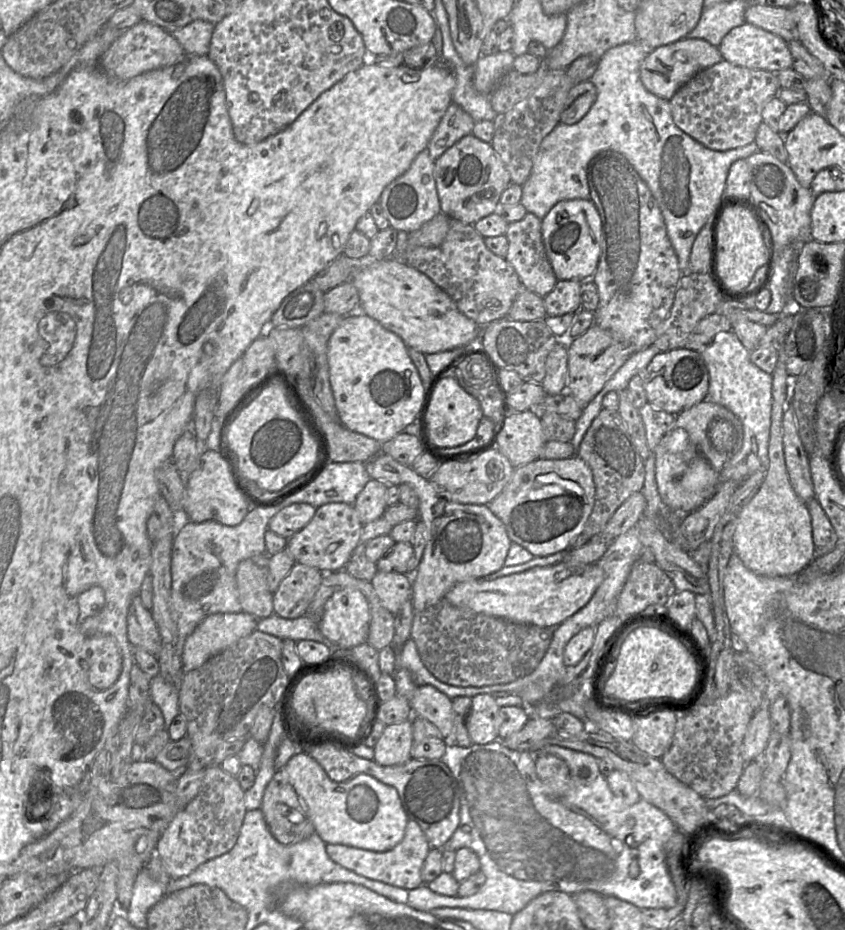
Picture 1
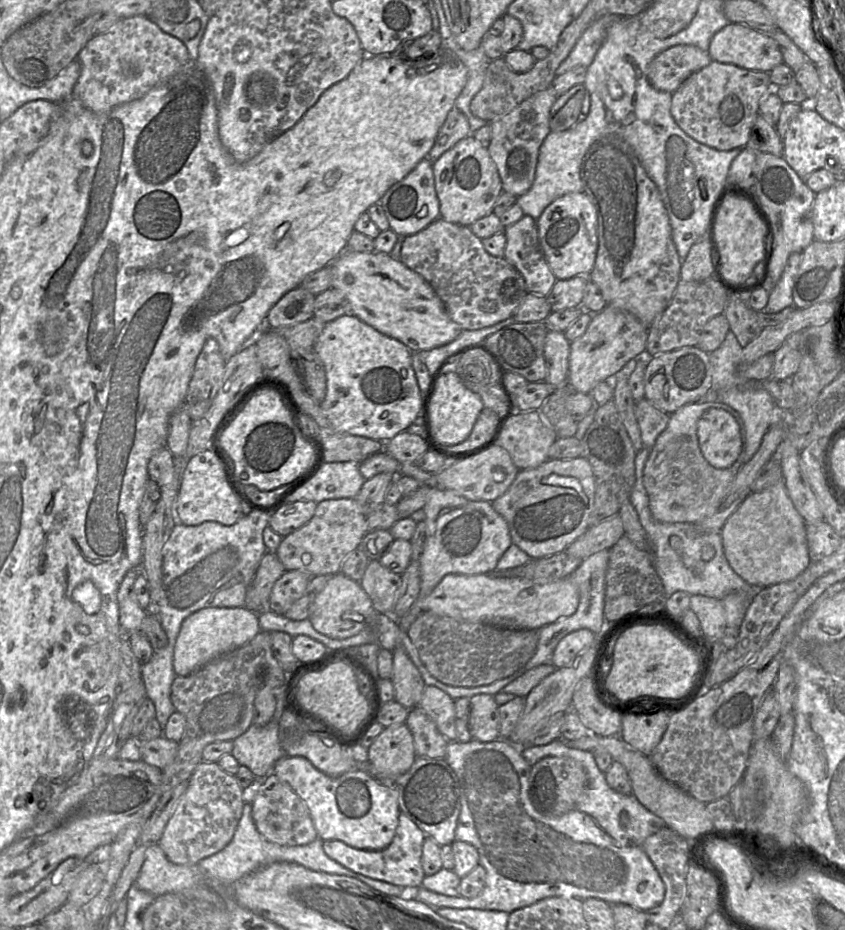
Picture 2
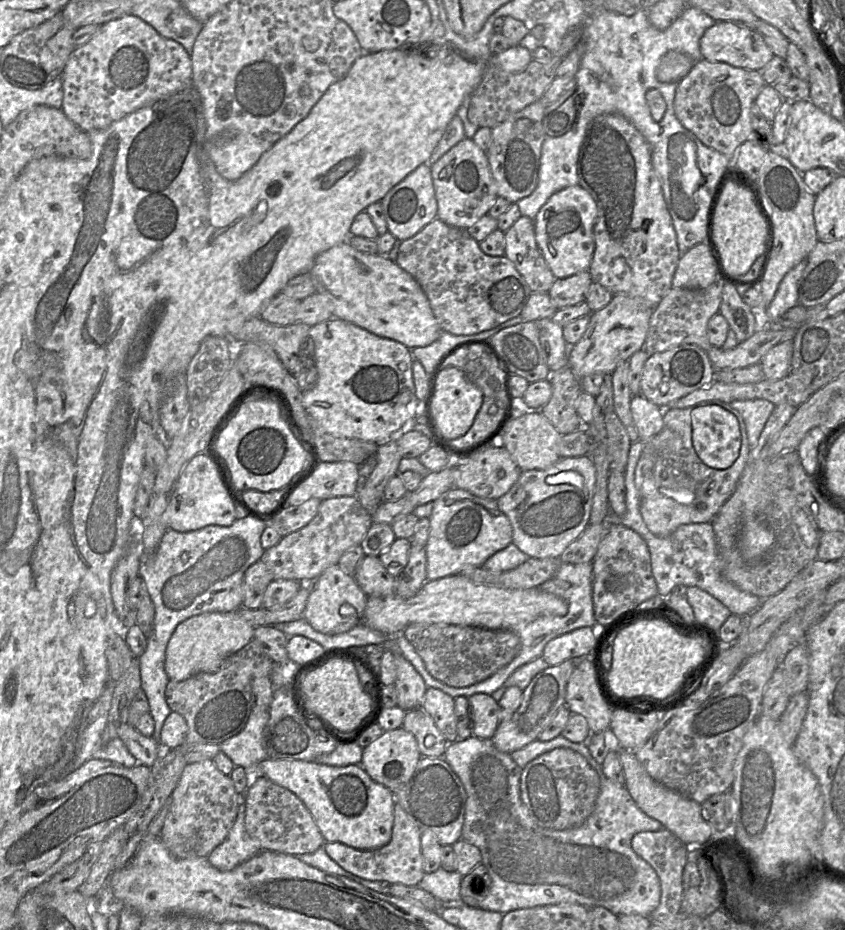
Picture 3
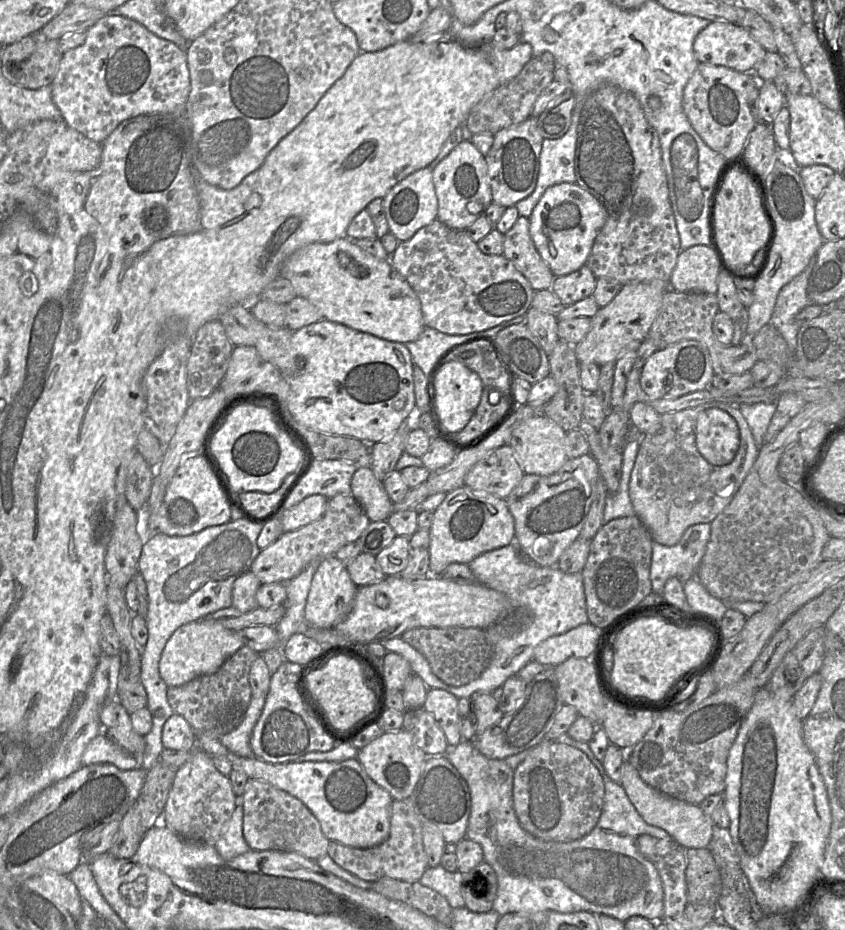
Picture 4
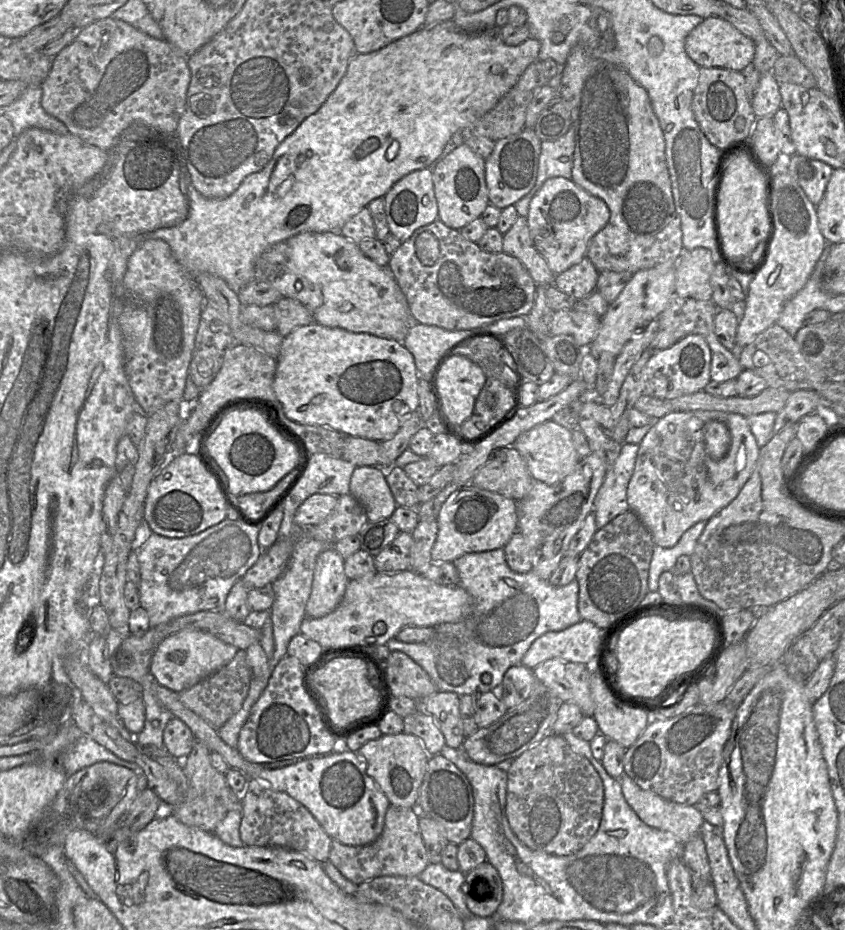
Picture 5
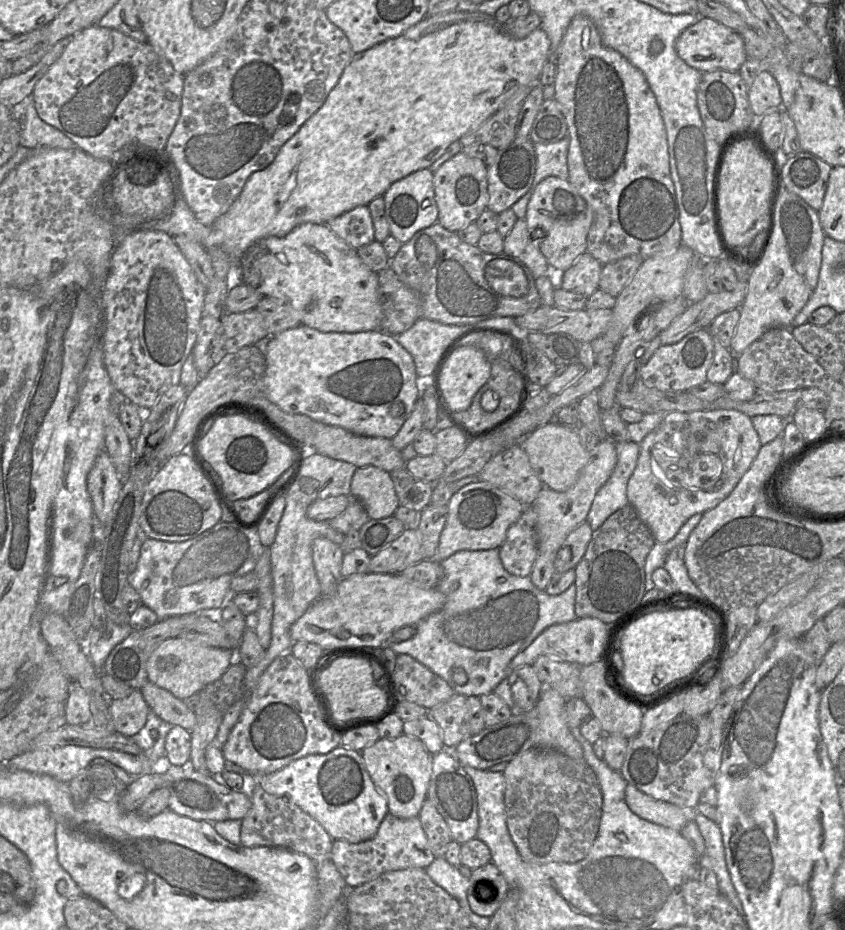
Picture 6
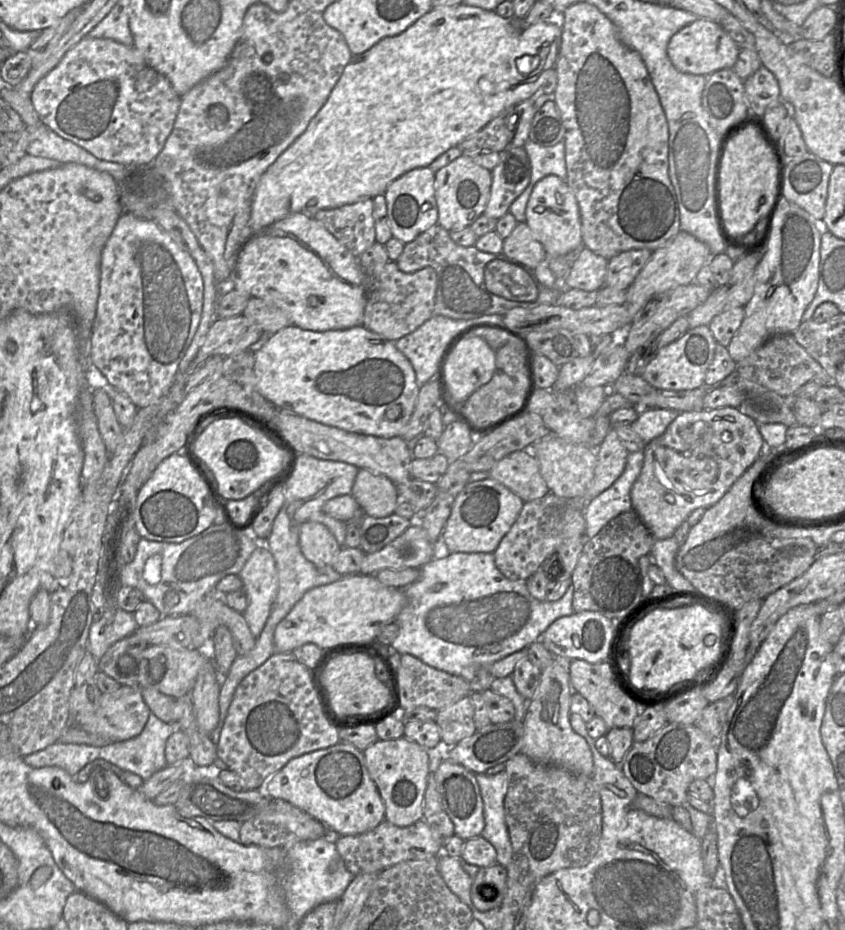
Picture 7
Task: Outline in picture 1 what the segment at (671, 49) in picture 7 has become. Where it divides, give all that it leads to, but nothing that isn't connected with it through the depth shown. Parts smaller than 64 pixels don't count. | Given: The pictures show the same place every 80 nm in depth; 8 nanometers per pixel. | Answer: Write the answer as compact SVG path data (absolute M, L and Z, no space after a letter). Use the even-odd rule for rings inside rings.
M747 22L730 30L718 47L723 60L749 69L778 72L793 66L787 41Z

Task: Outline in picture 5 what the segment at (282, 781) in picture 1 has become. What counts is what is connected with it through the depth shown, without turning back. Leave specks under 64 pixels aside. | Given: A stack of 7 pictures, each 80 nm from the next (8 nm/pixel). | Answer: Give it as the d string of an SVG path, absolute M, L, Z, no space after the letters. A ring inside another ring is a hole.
M248 780L240 796L242 820L240 837L247 847L275 846L306 854L319 863L329 861L332 838L313 815L285 792L274 791L256 780Z

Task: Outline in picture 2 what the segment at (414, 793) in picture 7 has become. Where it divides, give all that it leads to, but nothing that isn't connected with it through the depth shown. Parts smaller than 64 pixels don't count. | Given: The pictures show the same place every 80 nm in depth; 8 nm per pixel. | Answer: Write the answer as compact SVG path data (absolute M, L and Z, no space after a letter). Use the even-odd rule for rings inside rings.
M405 723L385 727L368 748L369 771L374 776L404 774L416 758L414 738Z

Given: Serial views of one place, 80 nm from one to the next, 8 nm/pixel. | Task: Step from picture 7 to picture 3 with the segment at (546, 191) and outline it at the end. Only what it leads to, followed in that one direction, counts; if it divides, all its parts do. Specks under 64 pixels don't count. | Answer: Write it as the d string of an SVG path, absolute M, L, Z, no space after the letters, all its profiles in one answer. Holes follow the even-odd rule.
M580 185L554 193L534 218L535 239L555 278L588 271L595 249L594 226L598 210L592 196Z

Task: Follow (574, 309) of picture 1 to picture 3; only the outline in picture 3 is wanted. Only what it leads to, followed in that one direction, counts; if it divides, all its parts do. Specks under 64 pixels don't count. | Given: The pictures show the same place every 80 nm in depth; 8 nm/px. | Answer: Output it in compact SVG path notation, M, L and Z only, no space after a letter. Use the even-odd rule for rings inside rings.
M583 271L566 278L555 278L548 291L550 300L557 309L586 301L592 282L589 271Z

